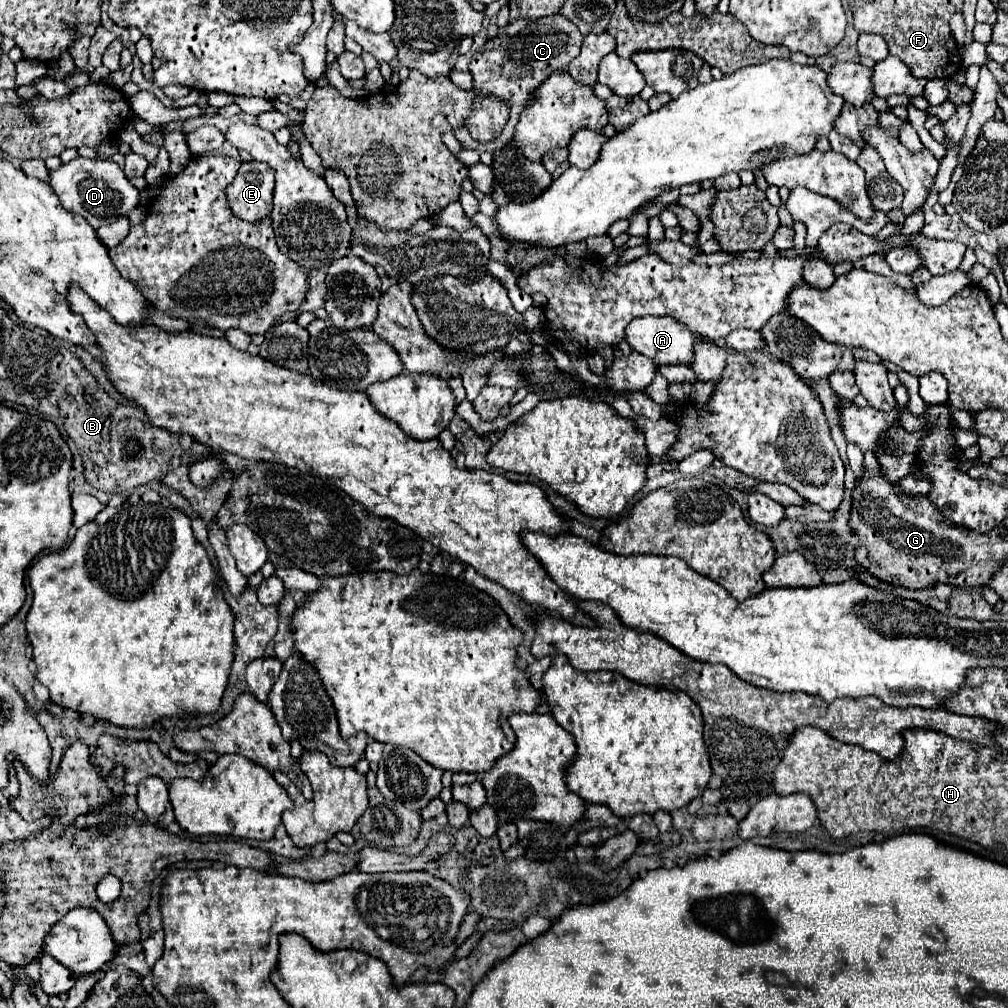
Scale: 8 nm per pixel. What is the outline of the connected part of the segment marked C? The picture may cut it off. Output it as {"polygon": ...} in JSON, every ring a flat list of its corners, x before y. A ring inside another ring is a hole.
{"polygon":[[551,15,551,17,539,17,537,21,529,19,515,19,513,23,507,23,505,27,497,29,497,35,489,39,479,51,475,51,471,63,469,63,469,73,473,75,473,89,481,95,497,95,503,101,509,103,511,107,511,117,501,131,501,135,493,143,479,143,475,141,465,127,453,129,453,135,461,143,463,149,473,149,473,151,491,151,497,153,501,151,513,137,515,125,519,121,521,109,529,103,529,97,533,95,533,89,541,85,551,73,567,69,567,65,579,55,583,43,583,35,577,31,577,27,561,17,561,15]]}

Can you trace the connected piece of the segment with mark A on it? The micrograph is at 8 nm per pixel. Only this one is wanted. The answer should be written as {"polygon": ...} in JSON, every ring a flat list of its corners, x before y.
{"polygon":[[639,317,627,325,625,341,633,351,649,357,655,365,675,365,675,363,689,365,693,359,693,345,697,337,693,337,693,333,689,333,685,325,677,323,671,317]]}

